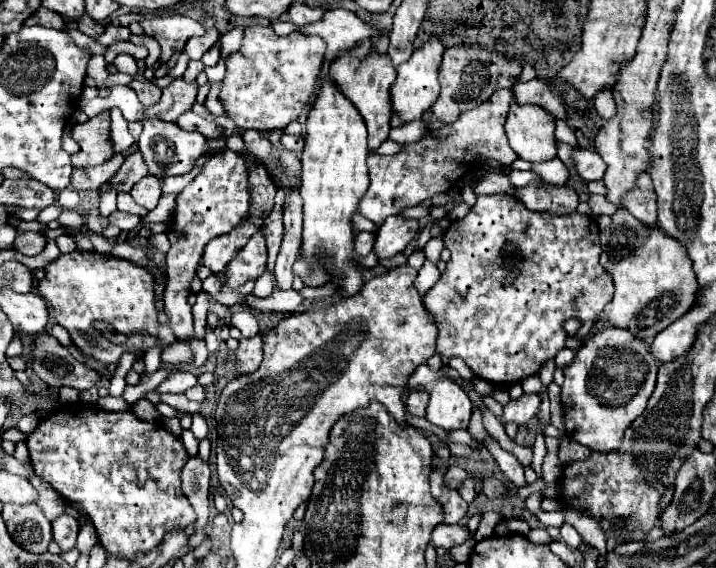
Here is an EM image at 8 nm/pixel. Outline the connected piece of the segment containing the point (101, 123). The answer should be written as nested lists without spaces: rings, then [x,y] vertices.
[[[109,111],[99,113],[97,117],[89,119],[87,123],[77,123],[73,127],[73,139],[79,143],[79,153],[71,157],[73,167],[89,167],[89,165],[101,165],[109,161],[113,151],[111,141],[111,117]]]

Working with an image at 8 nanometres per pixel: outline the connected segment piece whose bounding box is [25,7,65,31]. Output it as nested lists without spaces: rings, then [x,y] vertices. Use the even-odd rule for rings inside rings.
[[[41,7],[37,13],[33,13],[29,17],[29,21],[25,21],[25,25],[45,25],[45,27],[51,27],[51,29],[65,31],[65,21],[57,13],[49,11],[45,7]]]

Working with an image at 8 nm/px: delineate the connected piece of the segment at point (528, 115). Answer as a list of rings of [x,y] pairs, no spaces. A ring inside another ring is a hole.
[[[513,95],[513,103],[505,121],[505,133],[509,145],[521,159],[533,163],[553,159],[557,155],[557,139],[553,131],[555,117],[551,113],[533,103],[519,105]]]

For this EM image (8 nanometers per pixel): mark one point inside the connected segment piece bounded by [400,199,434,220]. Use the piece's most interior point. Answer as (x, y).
(419, 211)

